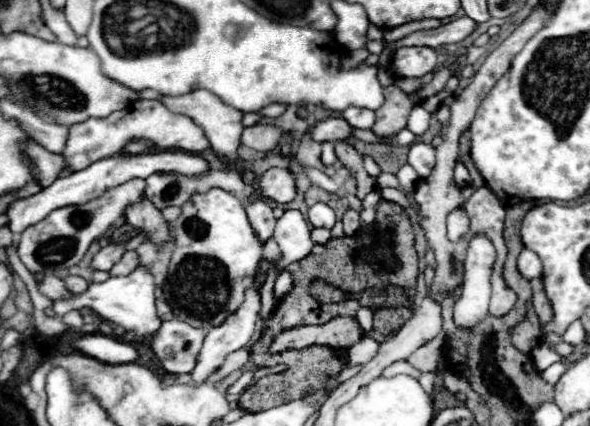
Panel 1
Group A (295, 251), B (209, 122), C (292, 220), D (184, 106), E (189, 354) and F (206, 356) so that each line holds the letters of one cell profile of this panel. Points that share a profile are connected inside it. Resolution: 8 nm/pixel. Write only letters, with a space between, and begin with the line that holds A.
A C
B D
E
F

